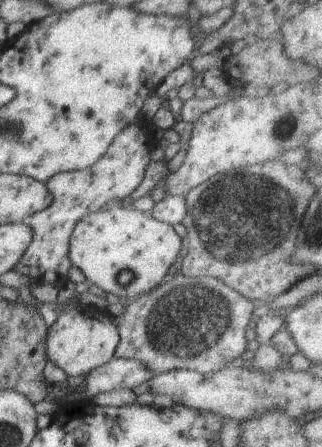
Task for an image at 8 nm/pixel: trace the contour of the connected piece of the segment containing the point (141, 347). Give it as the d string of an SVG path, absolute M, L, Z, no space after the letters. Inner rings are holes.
M175 274L149 294L127 301L125 312L112 317L121 337L114 356L139 360L157 375L185 368L203 374L217 372L231 365L235 358L246 351L248 341L245 334L247 325L253 320L253 309L256 306L256 302L245 298L215 277L193 278Z

